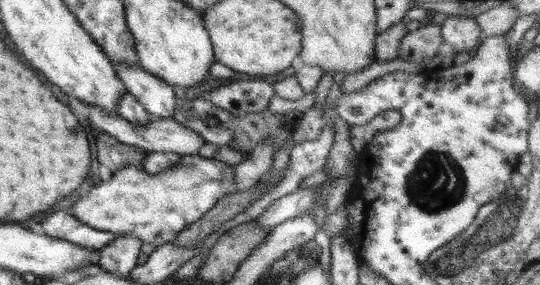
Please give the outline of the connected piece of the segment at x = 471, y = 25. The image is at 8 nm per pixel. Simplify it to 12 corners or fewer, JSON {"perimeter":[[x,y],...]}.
{"perimeter":[[465,16],[440,25],[454,54],[468,53],[484,41],[479,24]]}

